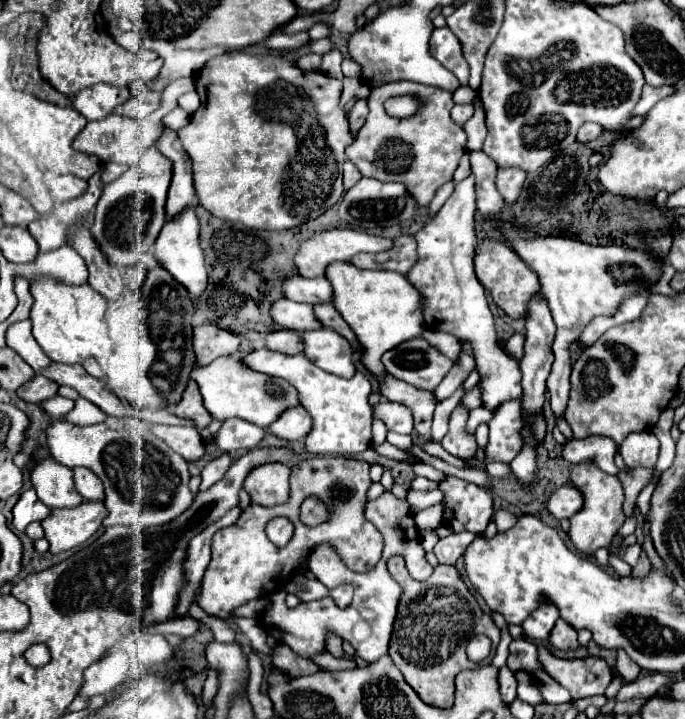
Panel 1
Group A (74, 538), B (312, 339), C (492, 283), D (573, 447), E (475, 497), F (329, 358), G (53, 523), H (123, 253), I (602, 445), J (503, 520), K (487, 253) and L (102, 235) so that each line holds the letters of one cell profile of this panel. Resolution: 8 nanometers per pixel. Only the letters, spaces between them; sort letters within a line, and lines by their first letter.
A G
B F
C K
D I
E
H L
J

